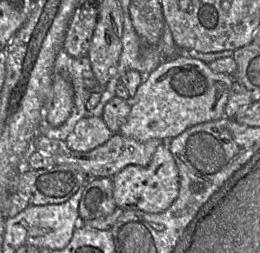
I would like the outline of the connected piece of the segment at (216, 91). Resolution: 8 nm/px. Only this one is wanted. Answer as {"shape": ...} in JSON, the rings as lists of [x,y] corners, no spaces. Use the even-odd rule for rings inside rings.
{"shape":[[[177,54],[175,57],[161,63],[144,77],[135,95],[129,99],[131,111],[119,133],[138,141],[152,139],[169,141],[191,126],[221,119],[225,113],[225,106],[233,82],[233,76],[216,73],[207,63],[201,60],[191,58],[185,54]]]}

